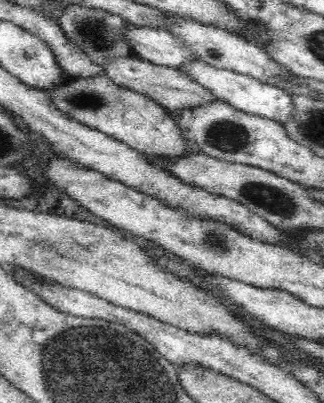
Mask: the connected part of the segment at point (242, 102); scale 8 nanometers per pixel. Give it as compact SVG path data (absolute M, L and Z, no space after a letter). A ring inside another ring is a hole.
M193 62L191 66L181 70L181 72L191 76L191 79L203 84L213 95L234 106L235 109L241 110L246 114L256 115L275 121L283 126L289 122L295 122L294 97L291 97L285 90L265 84L251 76L244 76L232 70L214 68L203 62Z

